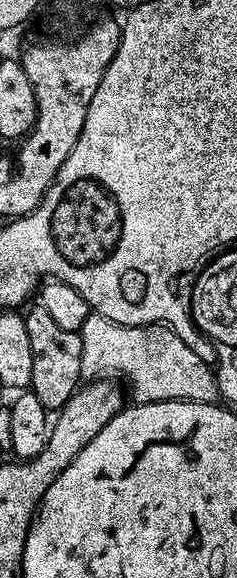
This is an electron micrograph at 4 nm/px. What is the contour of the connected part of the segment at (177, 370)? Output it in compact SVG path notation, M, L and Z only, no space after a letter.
M90 312L79 332L82 356L82 380L104 375L123 375L130 383L129 393L136 403L184 400L214 403L220 400L216 374L212 366L200 360L178 334L164 324L131 327L119 325L97 312Z

